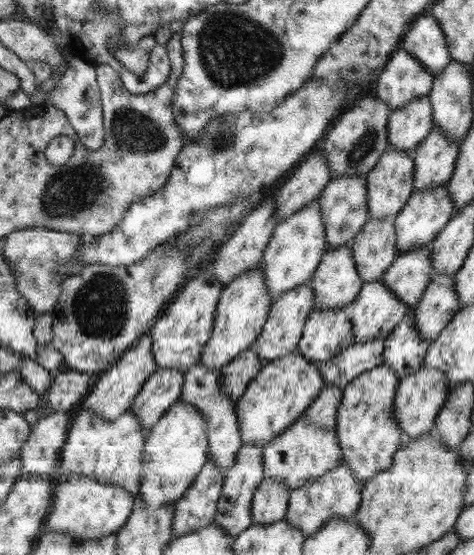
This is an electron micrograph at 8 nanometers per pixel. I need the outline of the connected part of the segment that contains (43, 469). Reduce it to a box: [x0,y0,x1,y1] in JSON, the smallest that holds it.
[20,412,69,476]

